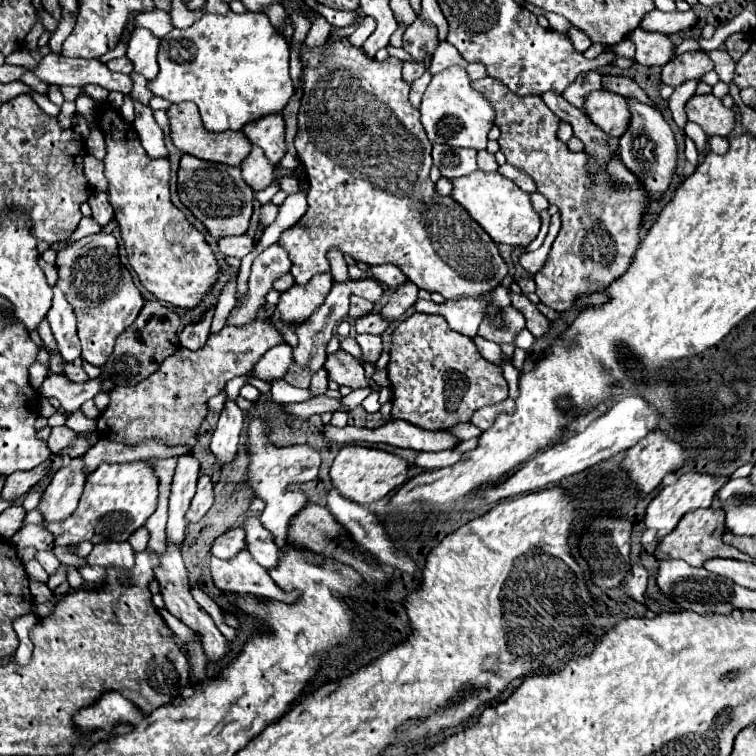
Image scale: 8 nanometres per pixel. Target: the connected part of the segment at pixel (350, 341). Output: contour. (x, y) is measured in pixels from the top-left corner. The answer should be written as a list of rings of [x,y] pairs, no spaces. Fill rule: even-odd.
[[[348,336],[348,338],[342,338],[342,340],[340,340],[340,350],[344,350],[344,352],[352,354],[354,358],[360,358],[360,346],[358,346],[358,342],[356,342],[352,336]]]

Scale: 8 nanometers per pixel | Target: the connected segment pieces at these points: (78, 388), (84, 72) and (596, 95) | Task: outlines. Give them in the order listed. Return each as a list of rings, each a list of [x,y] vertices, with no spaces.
[[[50,374],[40,386],[40,394],[56,398],[66,412],[76,412],[86,400],[94,398],[98,392],[104,392],[102,378],[78,384],[68,380],[68,376],[64,374]]]
[[[48,54],[34,74],[46,82],[56,86],[78,86],[84,88],[86,84],[98,84],[106,90],[118,90],[122,94],[130,94],[132,80],[128,74],[110,72],[106,64],[100,60],[72,60],[60,54]]]
[[[596,90],[586,96],[586,114],[588,118],[602,128],[610,138],[620,138],[626,128],[630,116],[630,108],[624,96],[608,92],[608,90]]]

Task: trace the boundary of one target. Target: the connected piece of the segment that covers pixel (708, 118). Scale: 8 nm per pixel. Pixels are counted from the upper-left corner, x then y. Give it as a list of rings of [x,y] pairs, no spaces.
[[[714,94],[706,96],[694,96],[686,104],[686,114],[688,120],[696,122],[702,126],[706,134],[718,134],[718,136],[728,136],[736,124],[736,112],[732,108],[726,108],[720,98]]]

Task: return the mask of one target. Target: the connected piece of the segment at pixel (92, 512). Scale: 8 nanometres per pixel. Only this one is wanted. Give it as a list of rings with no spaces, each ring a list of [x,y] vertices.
[[[132,462],[132,464],[100,464],[88,478],[82,498],[78,502],[76,512],[62,520],[60,524],[44,524],[40,510],[32,510],[26,516],[26,524],[38,524],[52,532],[54,546],[66,546],[76,542],[92,542],[102,544],[108,540],[124,542],[128,536],[144,526],[144,522],[154,514],[158,504],[158,478],[154,474],[154,466],[148,462]]]

